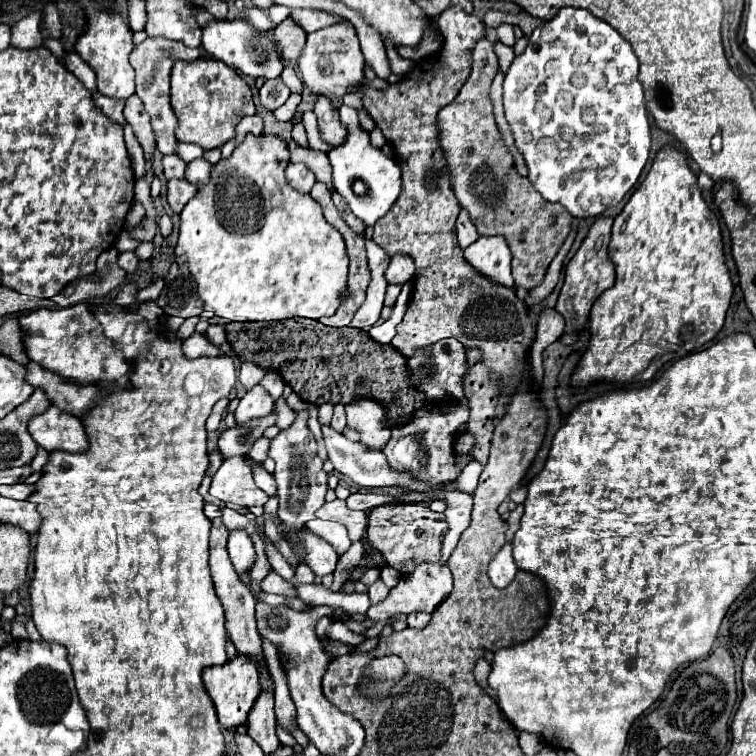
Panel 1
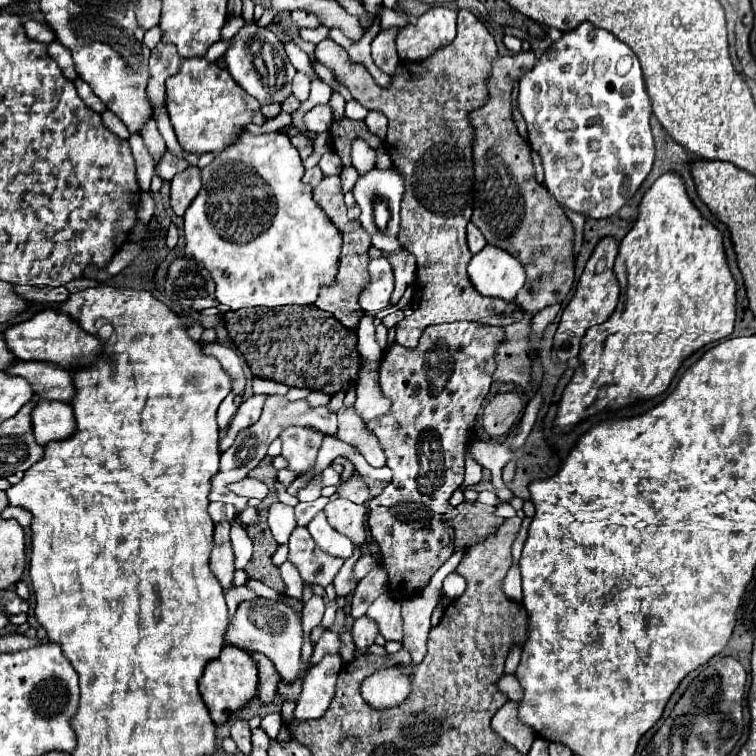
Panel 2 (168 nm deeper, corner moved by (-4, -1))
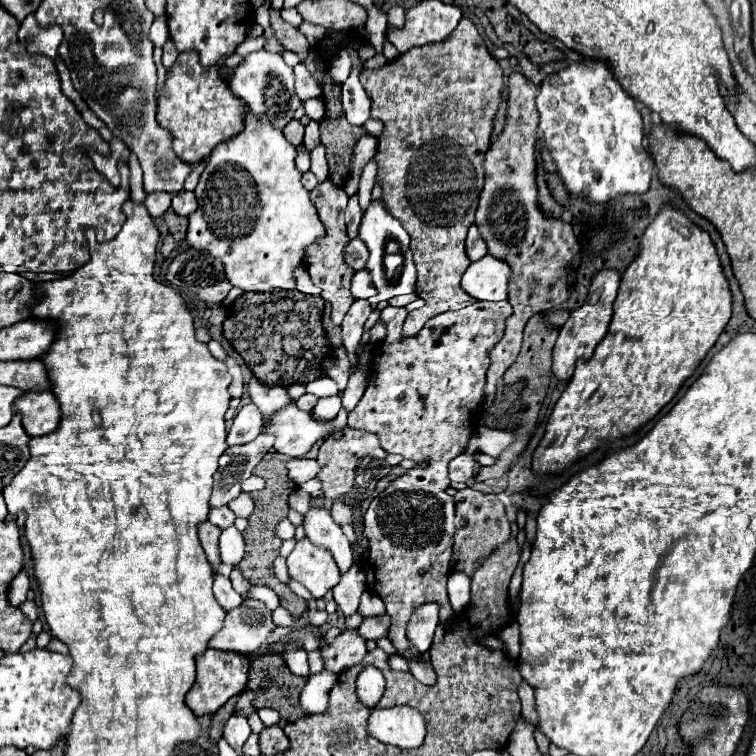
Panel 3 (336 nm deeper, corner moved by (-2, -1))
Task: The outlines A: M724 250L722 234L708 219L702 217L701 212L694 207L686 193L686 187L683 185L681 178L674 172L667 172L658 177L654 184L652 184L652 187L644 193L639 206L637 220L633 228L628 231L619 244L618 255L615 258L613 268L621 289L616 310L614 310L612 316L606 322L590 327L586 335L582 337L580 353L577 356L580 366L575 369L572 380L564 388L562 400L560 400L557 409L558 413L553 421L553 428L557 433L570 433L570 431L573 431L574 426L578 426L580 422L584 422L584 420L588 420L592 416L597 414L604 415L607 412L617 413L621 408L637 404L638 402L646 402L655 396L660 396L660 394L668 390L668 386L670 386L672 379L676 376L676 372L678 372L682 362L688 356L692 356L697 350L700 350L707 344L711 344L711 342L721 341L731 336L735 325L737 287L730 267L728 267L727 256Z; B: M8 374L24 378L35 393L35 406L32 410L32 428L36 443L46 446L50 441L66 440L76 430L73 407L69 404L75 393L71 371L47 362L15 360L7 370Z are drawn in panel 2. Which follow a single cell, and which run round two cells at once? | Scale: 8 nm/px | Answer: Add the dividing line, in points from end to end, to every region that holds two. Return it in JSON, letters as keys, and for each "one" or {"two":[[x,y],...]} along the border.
{"A":"one","B":{"two":[[35,398],[57,399],[68,403]]}}

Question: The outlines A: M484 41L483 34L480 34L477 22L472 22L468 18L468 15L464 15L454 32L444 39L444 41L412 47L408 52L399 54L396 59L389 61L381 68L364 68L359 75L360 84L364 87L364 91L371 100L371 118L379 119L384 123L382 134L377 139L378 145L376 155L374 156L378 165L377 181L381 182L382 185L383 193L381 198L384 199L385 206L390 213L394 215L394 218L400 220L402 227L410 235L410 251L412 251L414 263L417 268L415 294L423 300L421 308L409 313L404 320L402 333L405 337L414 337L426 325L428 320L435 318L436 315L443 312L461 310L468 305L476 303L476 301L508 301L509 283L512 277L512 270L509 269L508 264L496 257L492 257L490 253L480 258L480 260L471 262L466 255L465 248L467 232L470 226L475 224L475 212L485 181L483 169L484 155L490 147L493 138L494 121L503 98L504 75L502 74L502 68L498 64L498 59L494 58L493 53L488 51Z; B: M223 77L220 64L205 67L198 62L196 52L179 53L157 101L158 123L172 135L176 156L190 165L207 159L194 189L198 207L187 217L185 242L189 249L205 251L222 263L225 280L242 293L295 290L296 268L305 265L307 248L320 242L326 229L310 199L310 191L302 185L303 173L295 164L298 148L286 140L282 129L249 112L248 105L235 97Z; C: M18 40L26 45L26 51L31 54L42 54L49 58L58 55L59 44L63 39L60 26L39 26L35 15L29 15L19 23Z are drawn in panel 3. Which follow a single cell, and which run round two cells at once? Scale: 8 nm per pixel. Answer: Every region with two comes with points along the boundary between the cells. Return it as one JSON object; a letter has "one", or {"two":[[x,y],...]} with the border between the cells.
{"A":{"two":[[471,262],[461,275],[460,284],[476,300]]},"B":{"two":[[248,111],[243,119],[243,127],[231,137],[221,141],[209,153],[207,158]]},"C":"one"}

